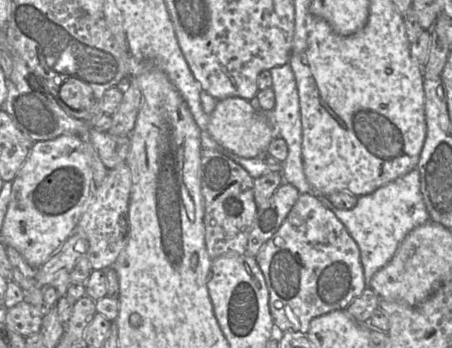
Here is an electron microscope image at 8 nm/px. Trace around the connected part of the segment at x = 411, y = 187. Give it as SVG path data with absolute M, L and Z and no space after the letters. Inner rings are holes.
M417 168L370 194L358 196L357 204L349 210L336 208L327 196L318 195L318 199L344 224L357 243L366 287L369 287L373 275L390 262L403 238L414 228L431 220L421 194Z

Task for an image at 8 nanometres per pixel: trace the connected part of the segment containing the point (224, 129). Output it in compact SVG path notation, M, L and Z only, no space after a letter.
M240 97L219 100L212 114L209 115L207 130L211 138L223 148L242 158L256 158L266 154L275 130L272 122L260 111L253 101Z

